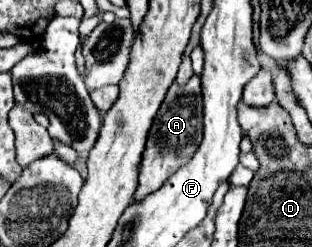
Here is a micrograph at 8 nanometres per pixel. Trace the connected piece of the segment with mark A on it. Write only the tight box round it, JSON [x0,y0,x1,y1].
[134,76,202,202]

